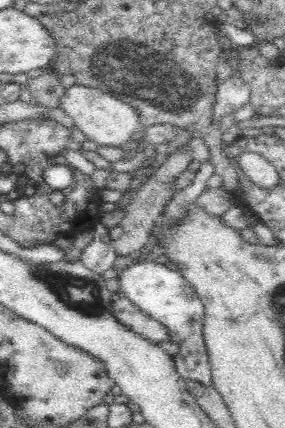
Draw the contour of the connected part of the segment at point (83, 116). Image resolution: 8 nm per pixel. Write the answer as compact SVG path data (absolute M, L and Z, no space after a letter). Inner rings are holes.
M82 84L65 88L58 107L72 118L75 127L84 134L89 146L118 147L126 141L130 141L133 133L140 127L136 112L132 110L129 104L114 98L108 91L102 92L100 89Z

